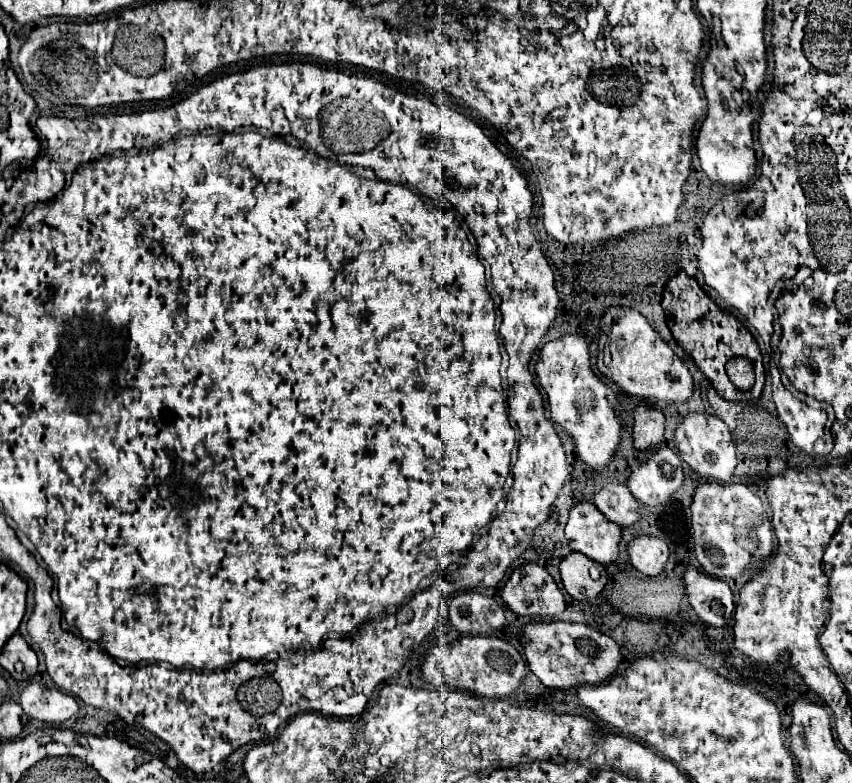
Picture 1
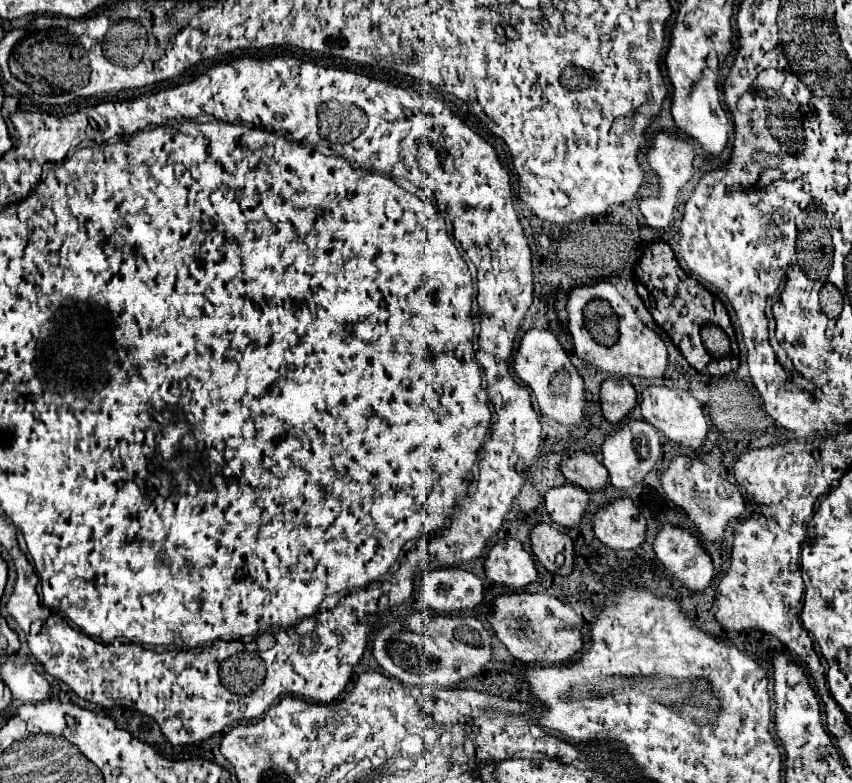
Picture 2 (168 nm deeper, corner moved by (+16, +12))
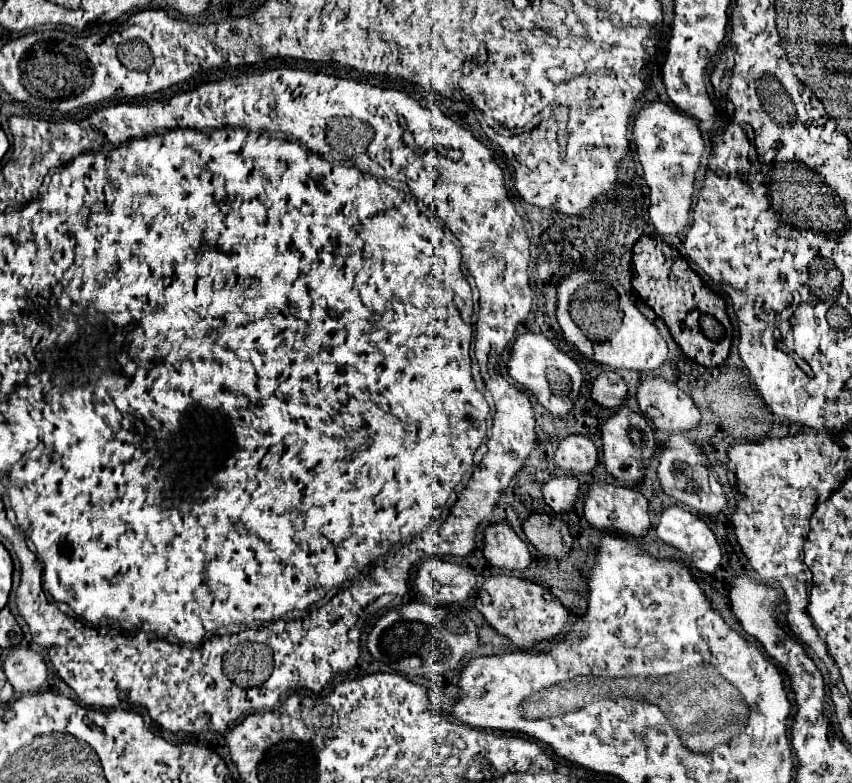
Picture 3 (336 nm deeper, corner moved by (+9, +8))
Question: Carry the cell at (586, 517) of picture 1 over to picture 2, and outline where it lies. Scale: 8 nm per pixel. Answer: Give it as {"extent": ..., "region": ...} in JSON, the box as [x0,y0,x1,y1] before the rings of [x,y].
{"extent":[544,483,588,527],"region":[[[564,483],[544,495],[544,505],[556,525],[574,527],[586,513],[588,493],[574,483]]]}

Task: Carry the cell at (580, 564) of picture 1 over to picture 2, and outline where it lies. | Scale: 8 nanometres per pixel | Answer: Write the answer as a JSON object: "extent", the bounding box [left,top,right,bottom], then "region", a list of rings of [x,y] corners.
{"extent":[530,523,574,575],"region":[[[538,523],[530,531],[532,553],[540,563],[558,575],[568,575],[574,563],[574,545],[572,539],[548,523]]]}

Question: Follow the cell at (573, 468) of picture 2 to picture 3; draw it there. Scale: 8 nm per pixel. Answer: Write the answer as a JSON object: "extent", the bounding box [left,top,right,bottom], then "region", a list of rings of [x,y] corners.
{"extent":[555,435,597,475],"region":[[[583,435],[567,437],[561,441],[557,453],[555,453],[555,463],[561,467],[567,475],[575,473],[591,473],[597,469],[597,447],[593,445],[591,439]]]}

